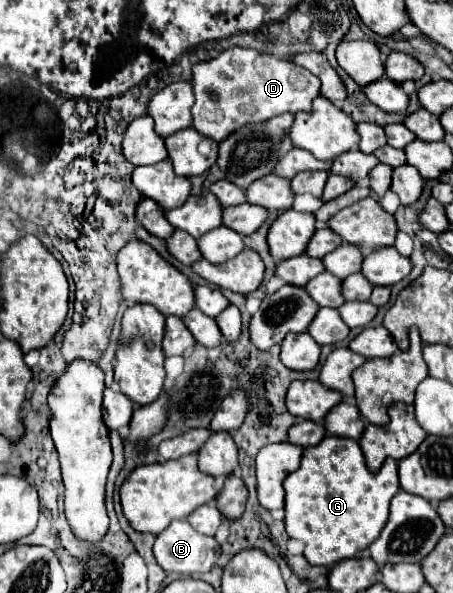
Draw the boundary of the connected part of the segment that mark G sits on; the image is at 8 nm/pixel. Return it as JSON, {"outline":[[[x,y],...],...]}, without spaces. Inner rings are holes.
{"outline":[[[328,435],[322,439],[322,443],[304,449],[300,467],[286,477],[284,489],[286,489],[286,533],[306,543],[304,557],[312,565],[336,565],[338,561],[356,557],[358,549],[368,547],[384,529],[390,517],[388,513],[390,499],[400,491],[398,465],[394,459],[388,457],[378,473],[370,473],[366,469],[358,441]]]}

